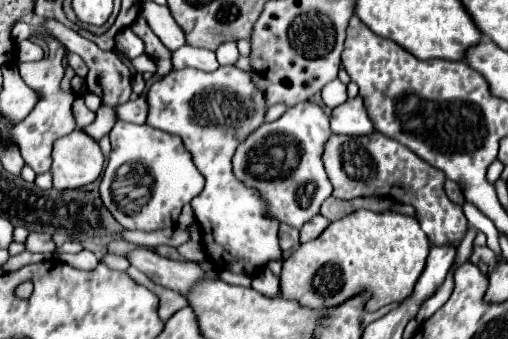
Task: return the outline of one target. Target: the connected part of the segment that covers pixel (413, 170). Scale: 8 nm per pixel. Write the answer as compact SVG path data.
M332 134L328 140L328 148L324 150L324 168L328 172L328 178L334 186L332 196L340 200L354 200L360 196L382 196L382 198L394 198L400 204L412 204L416 208L414 218L418 220L420 228L428 236L432 246L460 246L466 230L468 220L464 216L464 210L460 204L454 204L444 190L444 172L430 166L422 158L418 158L412 150L400 146L396 140L386 138L384 134L372 134L372 136L336 136Z

